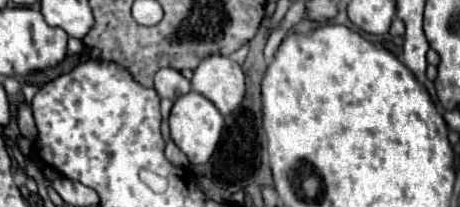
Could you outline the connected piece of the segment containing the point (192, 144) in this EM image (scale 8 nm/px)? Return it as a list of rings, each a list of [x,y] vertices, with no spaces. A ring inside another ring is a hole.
[[[189,92],[181,98],[175,100],[169,116],[169,128],[171,128],[171,138],[173,142],[185,152],[191,164],[205,164],[211,154],[215,152],[215,146],[221,138],[221,128],[223,128],[223,116],[217,112],[215,104],[211,100],[205,100],[199,92]]]

